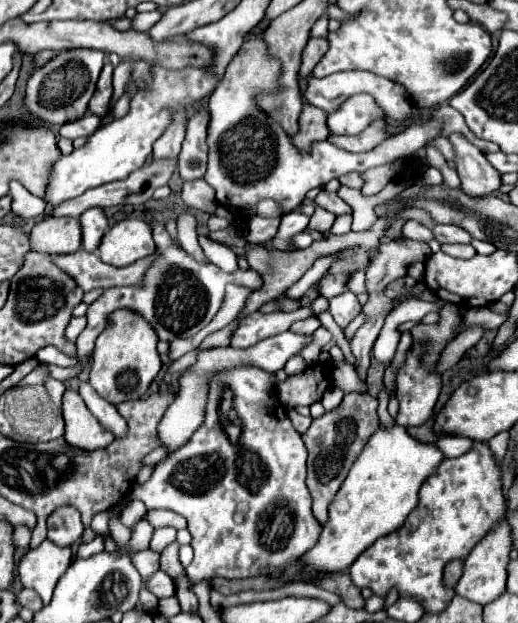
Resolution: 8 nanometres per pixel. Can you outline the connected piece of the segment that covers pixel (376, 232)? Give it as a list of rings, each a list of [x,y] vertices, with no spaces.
[[[378,218],[376,224],[374,224],[370,230],[364,230],[364,232],[348,232],[348,234],[342,234],[342,236],[326,236],[324,240],[318,240],[318,242],[314,242],[312,246],[308,246],[308,248],[304,248],[304,250],[294,250],[294,252],[280,252],[280,250],[276,250],[276,252],[266,252],[266,250],[264,250],[262,246],[258,246],[258,244],[246,244],[246,246],[248,246],[248,250],[246,250],[246,260],[248,260],[250,268],[258,270],[258,274],[260,274],[262,280],[264,280],[264,286],[262,286],[260,290],[256,290],[256,292],[250,294],[250,300],[246,300],[246,308],[242,310],[242,314],[238,314],[238,316],[234,318],[234,322],[230,322],[228,328],[208,334],[208,336],[204,338],[204,342],[202,342],[200,348],[204,348],[204,346],[206,346],[206,348],[210,348],[210,346],[228,346],[228,344],[230,344],[230,332],[234,332],[234,324],[238,324],[238,320],[242,320],[242,316],[246,316],[246,312],[254,312],[254,308],[260,308],[262,304],[274,300],[280,292],[284,292],[284,290],[290,288],[294,282],[298,282],[298,280],[304,276],[304,272],[306,272],[308,268],[312,268],[312,264],[314,264],[316,258],[326,256],[326,254],[336,254],[336,252],[340,252],[340,250],[344,250],[344,248],[350,248],[350,246],[376,248],[388,226],[390,226],[390,220]]]

